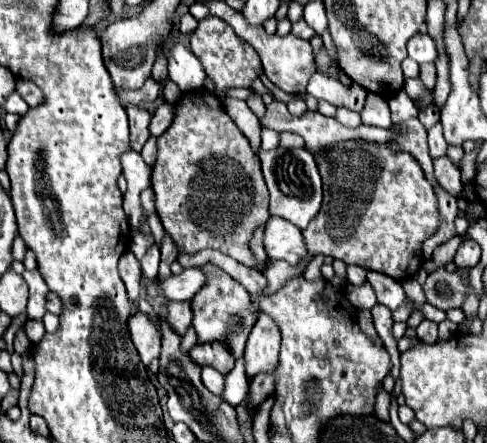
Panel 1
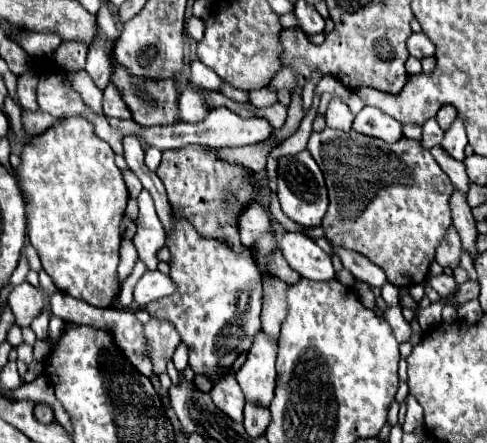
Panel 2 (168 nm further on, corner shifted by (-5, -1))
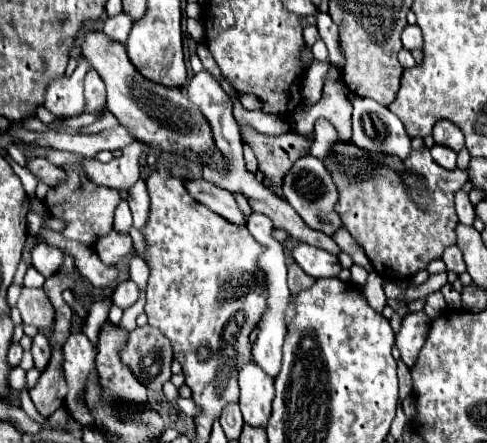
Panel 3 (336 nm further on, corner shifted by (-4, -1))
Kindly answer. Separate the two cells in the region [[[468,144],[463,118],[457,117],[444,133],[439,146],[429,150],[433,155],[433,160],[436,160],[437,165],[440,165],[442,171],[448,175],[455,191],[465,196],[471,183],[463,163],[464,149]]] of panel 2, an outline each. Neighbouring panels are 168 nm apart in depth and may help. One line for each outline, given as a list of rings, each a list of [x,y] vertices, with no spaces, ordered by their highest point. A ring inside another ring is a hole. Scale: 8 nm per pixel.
[[[457,117],[452,123],[440,141],[439,146],[446,151],[447,155],[456,158],[457,161],[465,160],[465,147],[469,144],[466,134],[466,126],[464,126],[463,118]]]
[[[436,146],[429,151],[433,155],[433,160],[436,160],[437,165],[440,165],[442,171],[448,175],[449,181],[451,181],[455,191],[466,196],[471,181],[469,181],[469,177],[466,174],[467,171],[464,163],[447,155],[446,151],[444,151],[441,146]]]

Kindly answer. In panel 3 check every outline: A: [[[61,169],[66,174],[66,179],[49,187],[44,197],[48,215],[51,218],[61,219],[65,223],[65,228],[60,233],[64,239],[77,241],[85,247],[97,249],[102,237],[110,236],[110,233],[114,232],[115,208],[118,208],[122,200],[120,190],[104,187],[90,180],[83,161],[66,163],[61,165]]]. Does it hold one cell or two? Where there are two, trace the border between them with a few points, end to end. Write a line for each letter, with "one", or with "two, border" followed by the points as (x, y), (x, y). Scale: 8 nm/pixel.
A: one

